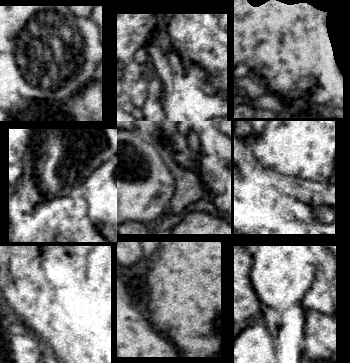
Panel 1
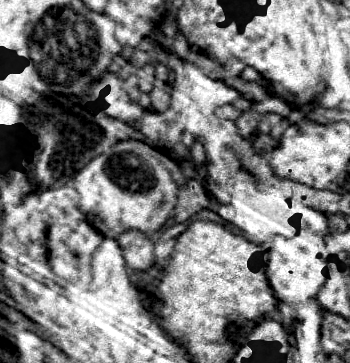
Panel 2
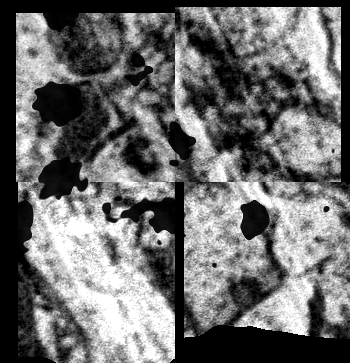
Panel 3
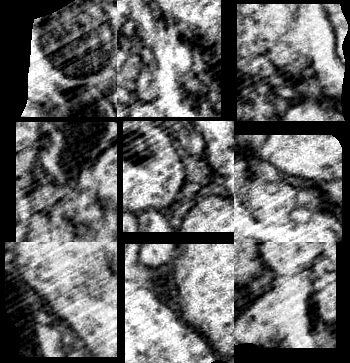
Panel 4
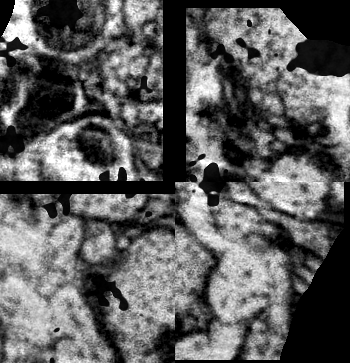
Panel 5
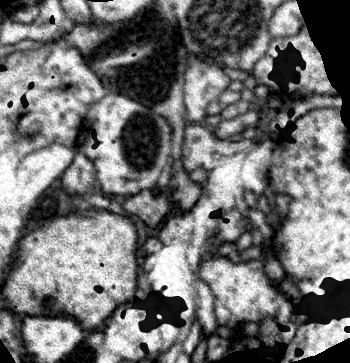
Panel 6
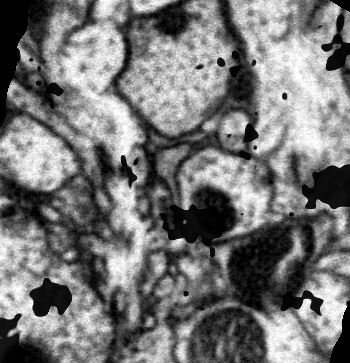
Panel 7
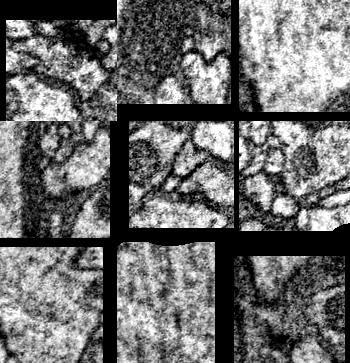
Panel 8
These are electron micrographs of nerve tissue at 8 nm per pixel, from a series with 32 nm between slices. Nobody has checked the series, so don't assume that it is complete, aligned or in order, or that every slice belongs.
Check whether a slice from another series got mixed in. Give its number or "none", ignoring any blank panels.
8

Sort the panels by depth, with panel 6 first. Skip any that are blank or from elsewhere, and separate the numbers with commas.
6, 2, 1, 7, 5, 4, 3

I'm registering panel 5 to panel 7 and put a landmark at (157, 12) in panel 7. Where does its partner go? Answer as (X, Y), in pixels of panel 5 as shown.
(181, 335)

